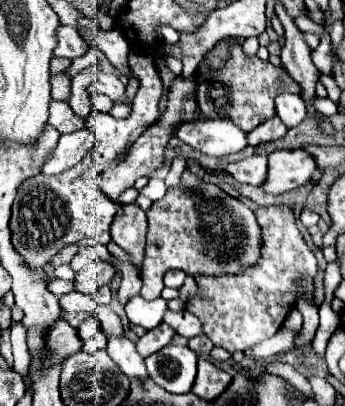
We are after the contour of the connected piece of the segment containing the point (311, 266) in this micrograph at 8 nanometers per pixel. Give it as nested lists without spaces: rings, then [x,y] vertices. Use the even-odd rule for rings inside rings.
[[[260,207],[256,211],[256,217],[262,227],[262,255],[258,263],[238,275],[198,277],[198,287],[212,301],[192,301],[186,307],[202,321],[204,335],[208,335],[214,345],[226,349],[228,353],[246,351],[258,345],[260,341],[274,337],[276,331],[282,327],[286,315],[294,309],[300,291],[304,291],[306,297],[312,297],[316,257],[302,239],[294,221],[294,213],[282,207]],[[298,275],[304,275],[302,289],[292,285]]]

